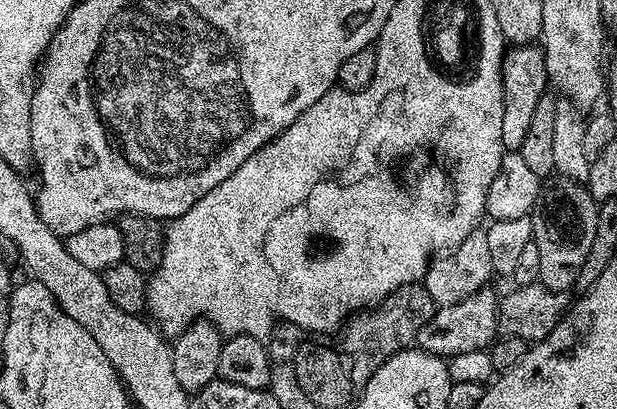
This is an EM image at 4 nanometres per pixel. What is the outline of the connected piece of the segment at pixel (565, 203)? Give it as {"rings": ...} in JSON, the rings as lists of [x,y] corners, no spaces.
{"rings":[[[559,178],[556,184],[542,189],[534,208],[531,210],[531,235],[537,242],[537,251],[541,254],[541,274],[539,283],[544,284],[550,292],[570,293],[575,288],[577,278],[581,274],[581,266],[585,266],[585,258],[589,255],[589,246],[593,246],[593,234],[597,230],[597,214],[599,204],[586,183],[570,178]]]}

